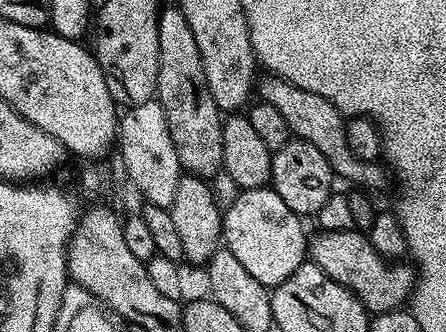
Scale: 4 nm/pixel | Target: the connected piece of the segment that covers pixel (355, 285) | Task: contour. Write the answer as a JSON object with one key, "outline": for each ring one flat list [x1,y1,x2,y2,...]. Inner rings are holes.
{"outline":[[326,230,319,231,318,237,309,241,308,256,333,281,349,288,360,299,367,312,374,316,397,311,410,298,417,283,418,276,413,265,408,264,405,268,402,280,401,272,394,268,396,266,390,267,387,264,372,246,367,233,362,230,358,230,355,236,330,236]]}

